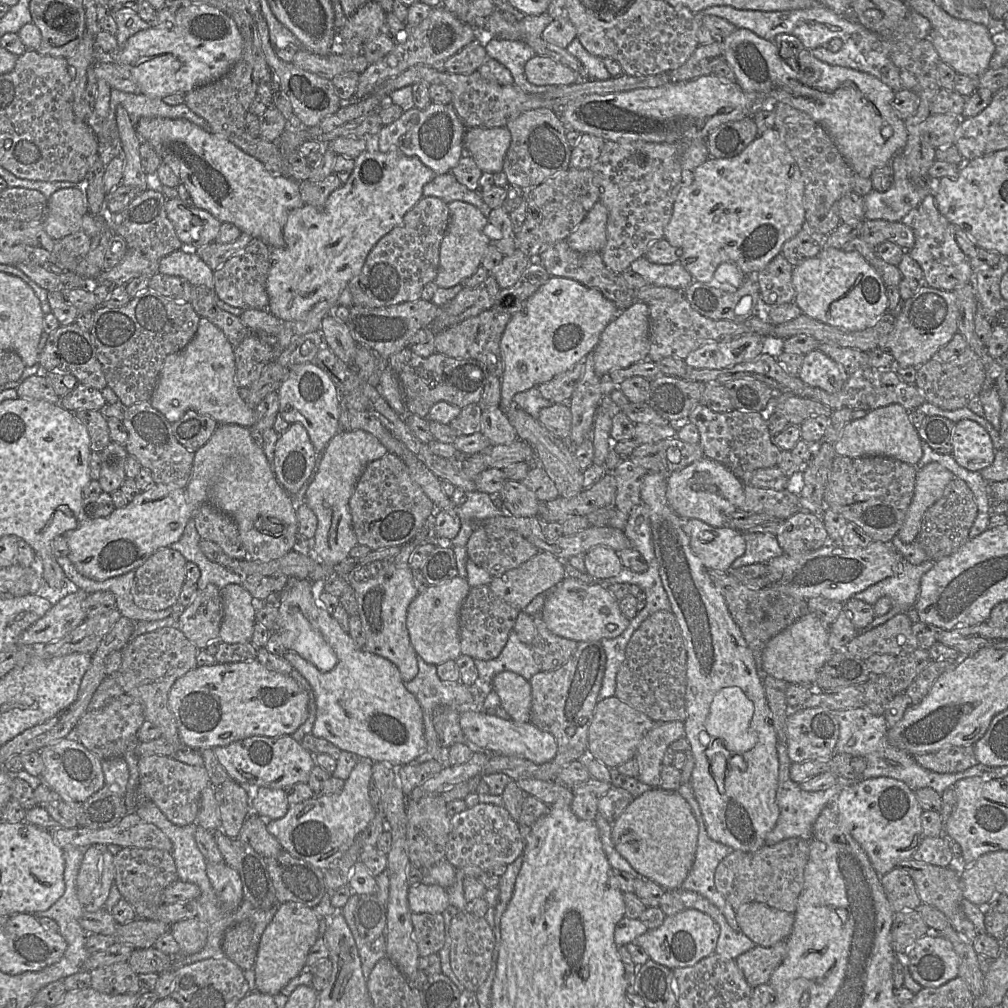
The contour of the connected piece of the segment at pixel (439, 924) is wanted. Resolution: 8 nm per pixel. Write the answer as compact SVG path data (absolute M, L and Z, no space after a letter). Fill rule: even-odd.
M412 913L411 921L419 956L438 953L444 945L442 913Z

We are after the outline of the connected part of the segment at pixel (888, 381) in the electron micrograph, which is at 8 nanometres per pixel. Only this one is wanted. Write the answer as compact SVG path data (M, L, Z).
M869 367L858 370L848 378L842 389L837 393L831 394L822 389L807 386L801 391L801 397L821 402L833 410L848 408L851 410L872 411L890 404L899 404L908 412L911 412L926 403L923 392L915 384L903 382L894 368L878 370Z

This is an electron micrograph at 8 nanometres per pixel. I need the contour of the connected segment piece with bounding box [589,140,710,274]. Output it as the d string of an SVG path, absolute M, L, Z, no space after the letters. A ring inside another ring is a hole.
M706 140L673 144L605 141L596 162L589 167L608 211L606 244L601 251L604 264L621 274L632 262L644 257L649 246L664 238L664 228L680 189L693 178L695 169L710 158Z

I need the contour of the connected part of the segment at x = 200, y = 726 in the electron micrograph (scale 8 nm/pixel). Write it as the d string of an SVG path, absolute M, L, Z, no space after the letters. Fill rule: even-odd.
M253 661L198 666L172 685L168 707L173 713L182 742L193 750L213 749L252 736L289 736L308 718L309 695L291 676L268 670Z

